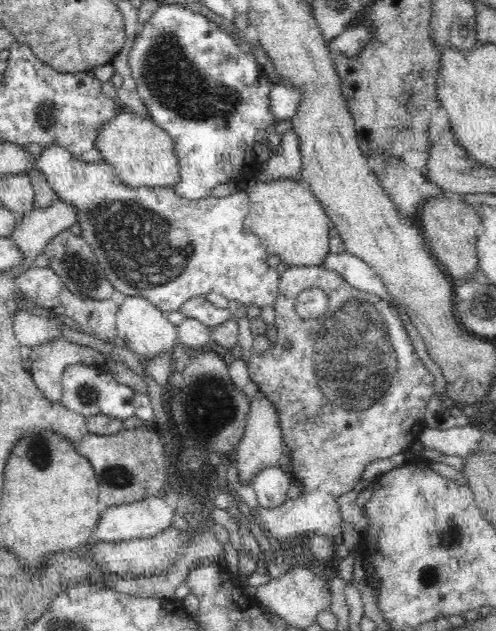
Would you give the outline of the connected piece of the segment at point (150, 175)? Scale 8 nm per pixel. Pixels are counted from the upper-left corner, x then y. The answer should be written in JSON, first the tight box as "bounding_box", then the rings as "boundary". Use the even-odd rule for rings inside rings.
{"bounding_box":[96,110,180,187],"boundary":[[[119,110],[96,135],[96,148],[102,161],[115,168],[117,177],[127,187],[173,187],[180,178],[176,151],[171,136],[161,130],[150,118],[130,110]]]}

